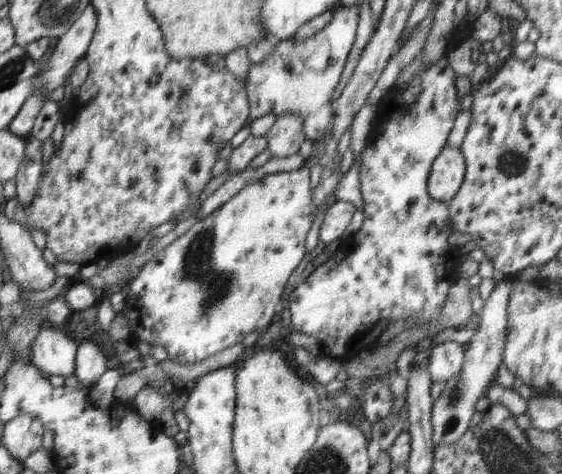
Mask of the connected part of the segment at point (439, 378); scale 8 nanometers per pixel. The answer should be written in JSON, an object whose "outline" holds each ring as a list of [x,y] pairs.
{"outline":[[[437,339],[429,356],[428,372],[433,382],[445,383],[461,373],[465,345],[449,339]]]}

